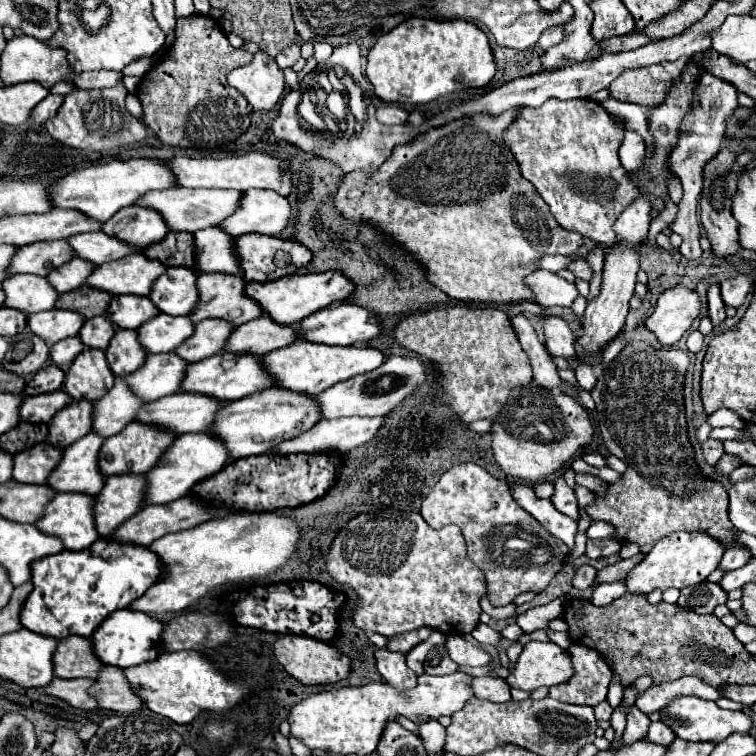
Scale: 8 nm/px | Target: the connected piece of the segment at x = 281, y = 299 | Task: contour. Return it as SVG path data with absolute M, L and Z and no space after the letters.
M300 272L300 274L272 280L266 284L248 282L244 286L244 294L248 298L252 298L254 302L258 302L260 308L264 310L264 314L268 314L276 324L284 324L284 326L296 324L296 322L304 320L306 316L310 316L312 312L330 306L332 302L344 302L352 290L354 290L354 284L348 278L344 278L340 272L324 272L324 274Z

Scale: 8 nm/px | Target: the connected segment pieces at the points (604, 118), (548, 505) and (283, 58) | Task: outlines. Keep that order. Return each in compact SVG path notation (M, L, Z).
M550 98L538 108L520 108L512 124L504 130L504 142L512 150L514 160L520 166L520 174L536 186L562 228L578 232L598 244L616 244L618 236L612 226L620 212L630 206L640 192L632 186L634 182L628 180L628 172L618 160L622 130L614 126L612 116L598 102Z
M510 482L508 488L512 490L514 500L530 514L534 516L552 536L574 548L574 536L576 536L576 520L560 514L550 500L542 500L534 494L534 490L526 484Z
M292 44L292 46L288 46L284 52L280 52L280 54L276 56L276 64L278 64L282 70L286 70L286 68L292 68L298 58L300 58L300 44Z

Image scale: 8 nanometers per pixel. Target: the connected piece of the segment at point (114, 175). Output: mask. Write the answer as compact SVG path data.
M114 160L98 166L88 166L82 170L74 170L52 184L48 198L52 198L52 206L66 208L66 210L80 210L88 218L96 222L106 222L112 218L120 208L132 206L142 194L160 188L172 188L176 180L172 172L158 160Z

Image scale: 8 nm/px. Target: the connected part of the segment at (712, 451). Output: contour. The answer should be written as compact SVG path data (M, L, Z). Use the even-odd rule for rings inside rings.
M708 438L706 442L702 442L702 450L704 450L704 458L708 460L708 464L716 464L720 460L720 456L724 454L724 446L720 440L712 440Z

